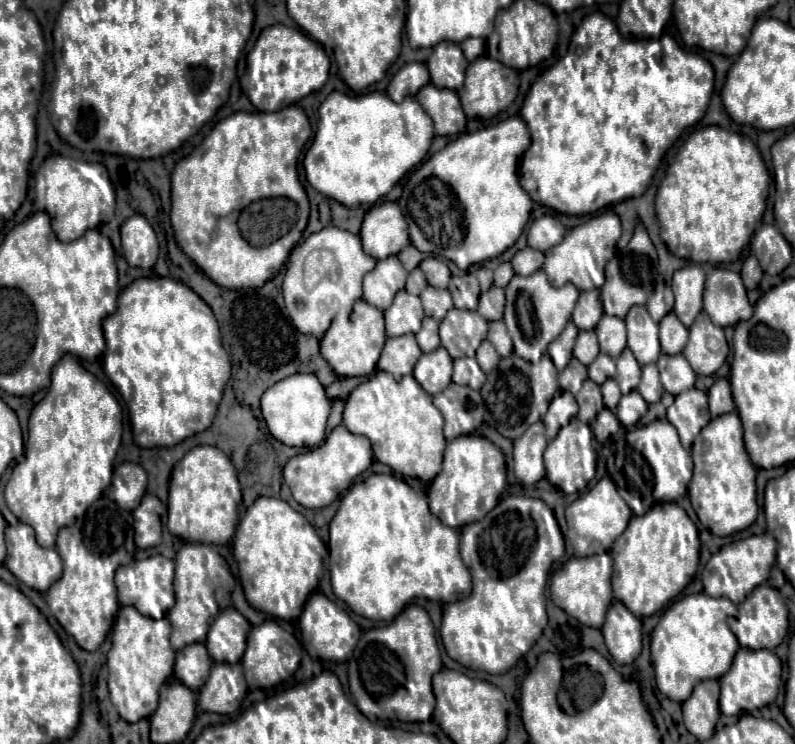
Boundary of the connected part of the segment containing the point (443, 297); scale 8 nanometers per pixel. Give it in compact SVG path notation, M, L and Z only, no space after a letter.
M427 286L421 292L421 300L423 300L425 314L433 320L443 320L445 314L453 308L453 300L451 300L449 290L439 290L439 288Z

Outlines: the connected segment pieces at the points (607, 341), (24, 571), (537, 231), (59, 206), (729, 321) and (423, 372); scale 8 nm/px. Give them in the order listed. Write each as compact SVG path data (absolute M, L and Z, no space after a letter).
M603 316L603 320L599 320L595 332L599 338L601 352L611 356L613 360L617 360L619 354L623 352L623 348L627 346L627 328L625 328L623 318Z
M27 524L9 526L5 530L9 572L29 588L45 592L61 576L61 556L53 548L43 548L35 540L35 532Z
M541 216L533 220L527 230L529 246L539 252L547 252L555 244L559 244L563 236L565 236L565 226L555 216Z
M53 154L41 164L37 180L41 186L37 192L37 204L51 216L51 226L57 238L63 242L77 240L83 236L83 232L109 222L114 216L116 194L103 164L79 162L61 154Z
M713 268L707 274L703 302L707 316L711 316L711 322L719 324L721 328L749 320L753 312L741 276L725 268Z
M439 346L435 352L423 354L419 358L419 364L415 364L415 380L423 386L429 394L439 394L451 384L453 374L453 360L447 354L443 346Z

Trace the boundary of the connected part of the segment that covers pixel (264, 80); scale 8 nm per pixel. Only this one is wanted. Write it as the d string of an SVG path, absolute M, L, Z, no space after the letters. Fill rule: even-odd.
M273 24L261 32L255 48L247 55L247 69L241 78L243 93L259 112L277 112L299 102L307 94L321 90L327 82L329 58L319 42L297 28Z

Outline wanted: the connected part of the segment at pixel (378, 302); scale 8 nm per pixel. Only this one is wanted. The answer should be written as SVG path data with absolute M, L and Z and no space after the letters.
M397 256L379 260L375 270L371 270L363 280L363 298L379 310L387 310L399 290L405 288L407 270Z

